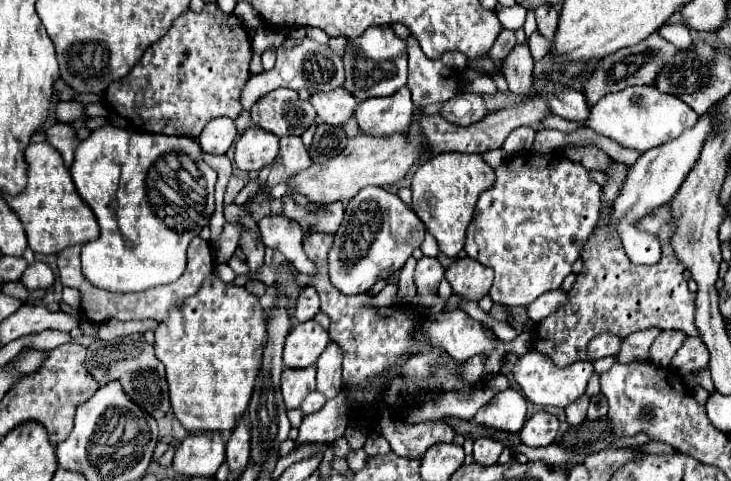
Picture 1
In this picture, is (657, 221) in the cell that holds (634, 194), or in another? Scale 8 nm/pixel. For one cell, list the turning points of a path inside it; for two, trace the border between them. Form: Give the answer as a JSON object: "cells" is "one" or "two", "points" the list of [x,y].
{"cells":"two","points":[[659,261],[661,258],[660,241],[653,234],[642,232],[637,227],[642,218],[647,217],[656,208],[669,204]]}

